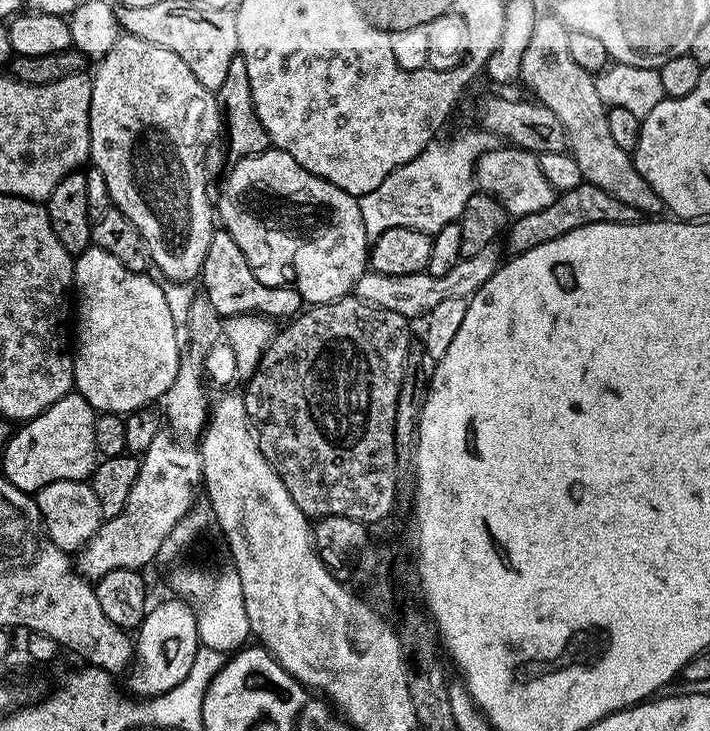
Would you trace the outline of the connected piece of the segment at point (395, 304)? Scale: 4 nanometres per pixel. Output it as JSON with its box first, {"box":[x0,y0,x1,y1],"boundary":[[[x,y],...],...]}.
{"box":[354,244,502,318],"boundary":[[[496,244],[486,246],[482,254],[474,254],[474,258],[461,258],[446,274],[430,274],[427,270],[418,274],[402,274],[401,276],[387,276],[371,270],[365,271],[364,275],[356,284],[354,295],[358,300],[364,300],[367,304],[373,304],[386,310],[394,310],[394,314],[402,314],[409,318],[427,317],[428,312],[434,310],[438,302],[446,298],[471,298],[486,281],[492,277],[496,269],[502,263],[499,247]]]}

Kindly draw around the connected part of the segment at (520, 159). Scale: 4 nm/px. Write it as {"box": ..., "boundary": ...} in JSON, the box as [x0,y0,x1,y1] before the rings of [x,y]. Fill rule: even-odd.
{"box":[475,146,558,217],"boundary":[[[497,146],[494,150],[484,152],[476,162],[475,187],[485,196],[493,196],[509,217],[538,214],[538,210],[550,206],[550,202],[554,202],[558,194],[554,186],[546,182],[546,177],[539,169],[536,157],[535,152],[527,152],[511,146]]]}

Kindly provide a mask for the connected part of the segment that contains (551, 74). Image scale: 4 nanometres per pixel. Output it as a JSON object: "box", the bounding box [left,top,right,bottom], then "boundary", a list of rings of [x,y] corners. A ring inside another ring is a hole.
{"box":[520,14,665,214],"boundary":[[[554,14],[541,15],[534,26],[534,38],[530,38],[530,46],[526,46],[526,54],[522,54],[522,66],[520,67],[522,84],[533,92],[531,95],[539,103],[554,110],[554,118],[558,118],[558,122],[562,122],[567,151],[574,158],[574,162],[578,162],[578,170],[582,170],[585,184],[593,184],[598,186],[598,190],[606,190],[606,194],[618,198],[618,202],[626,202],[626,206],[634,206],[634,210],[638,210],[641,214],[663,213],[665,206],[658,198],[658,194],[654,194],[654,190],[650,190],[646,178],[642,178],[642,174],[638,174],[636,163],[632,161],[629,152],[622,150],[622,146],[617,146],[610,135],[610,126],[606,126],[608,108],[602,98],[598,96],[593,73],[582,70],[582,66],[575,64],[566,42],[570,42],[570,32],[567,26]]]}

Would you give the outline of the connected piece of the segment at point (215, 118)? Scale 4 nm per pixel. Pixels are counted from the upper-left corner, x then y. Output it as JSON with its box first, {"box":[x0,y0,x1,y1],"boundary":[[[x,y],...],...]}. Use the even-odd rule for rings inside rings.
{"box":[90,34,222,281],"boundary":[[[121,34],[118,42],[95,65],[96,73],[91,73],[92,93],[90,94],[90,164],[91,167],[102,170],[102,178],[106,178],[106,190],[110,194],[112,203],[134,226],[138,226],[138,234],[146,238],[146,246],[150,246],[150,254],[155,271],[161,277],[170,280],[195,281],[202,270],[202,262],[206,262],[206,250],[210,246],[210,238],[214,231],[214,200],[208,197],[208,172],[204,169],[204,159],[208,156],[208,147],[219,137],[222,132],[222,117],[220,108],[216,105],[213,92],[206,90],[198,78],[178,54],[170,50],[162,50],[162,46],[154,46],[154,42],[146,42],[146,38]]]}

